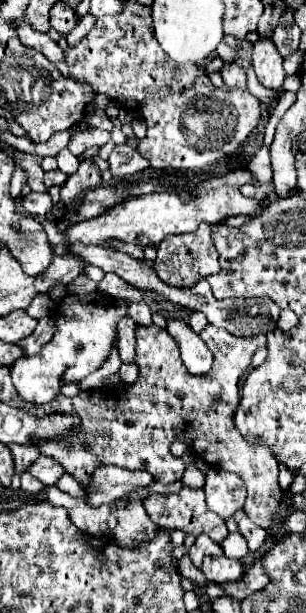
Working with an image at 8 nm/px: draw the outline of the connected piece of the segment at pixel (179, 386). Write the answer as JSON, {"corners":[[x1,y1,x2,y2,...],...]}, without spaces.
{"corners":[[155,324,147,328,137,326,135,362,139,364,141,374,137,384,127,390,127,398,131,398,139,410,115,410,115,406,119,406,119,394,107,388,79,392,73,398,59,394,59,398,55,398,53,404,43,406,43,410,81,416,83,424,75,428,73,436,59,442,39,442,39,450,41,454,59,460,79,484,87,484,99,464,147,470,159,482,175,482,182,479,185,466,180,457,171,454,169,446,175,438,187,440,187,446,215,470,235,472,239,478,243,478,247,486,245,512,257,526,271,528,283,496,277,482,279,462,275,462,275,454,271,454,269,446,251,446,251,442,239,434,233,422,233,414,239,404,239,378,249,370,255,350,265,346,267,338,263,334,253,338,237,338,213,324,209,324,200,336,213,352,215,362,209,374,191,376,187,374,179,358,179,348,167,330]]}

